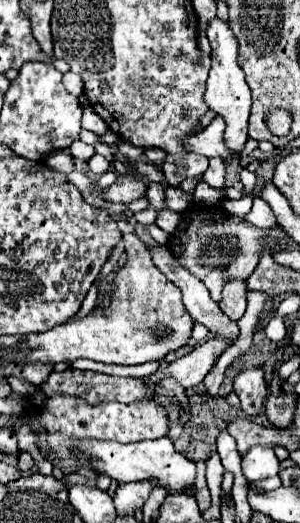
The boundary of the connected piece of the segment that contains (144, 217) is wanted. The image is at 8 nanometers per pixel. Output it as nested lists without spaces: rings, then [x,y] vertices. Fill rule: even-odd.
[[[149,205],[145,211],[135,213],[135,219],[137,219],[141,225],[151,225],[151,223],[155,223],[157,215],[159,215],[159,211],[157,211],[153,205]]]

